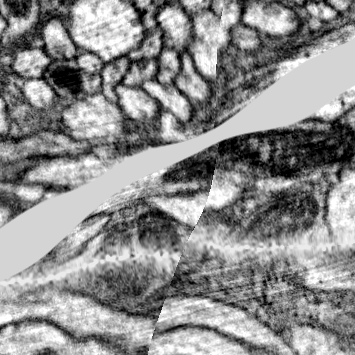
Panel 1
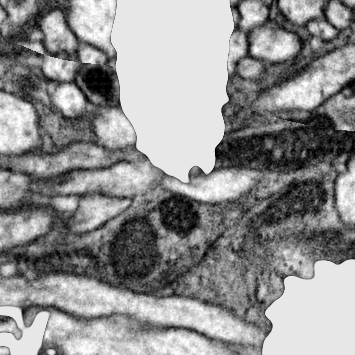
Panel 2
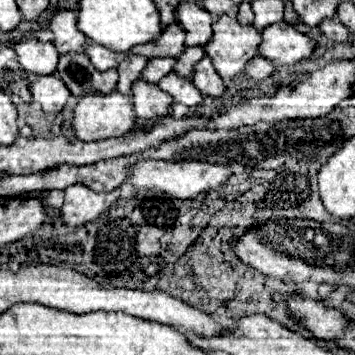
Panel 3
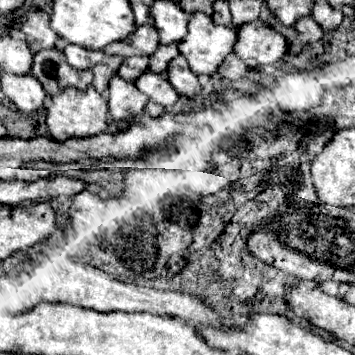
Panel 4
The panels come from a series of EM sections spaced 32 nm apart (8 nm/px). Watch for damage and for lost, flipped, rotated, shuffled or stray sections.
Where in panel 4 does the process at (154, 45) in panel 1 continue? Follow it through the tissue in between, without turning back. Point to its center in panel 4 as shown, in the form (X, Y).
(146, 42)

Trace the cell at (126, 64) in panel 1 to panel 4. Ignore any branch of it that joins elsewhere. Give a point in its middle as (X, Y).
(109, 68)

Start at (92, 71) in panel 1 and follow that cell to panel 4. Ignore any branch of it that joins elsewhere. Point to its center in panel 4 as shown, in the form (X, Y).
(77, 57)

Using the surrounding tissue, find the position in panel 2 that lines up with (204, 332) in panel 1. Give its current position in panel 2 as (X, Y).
(192, 335)

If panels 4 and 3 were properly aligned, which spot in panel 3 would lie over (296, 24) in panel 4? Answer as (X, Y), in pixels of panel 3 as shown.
(319, 23)

